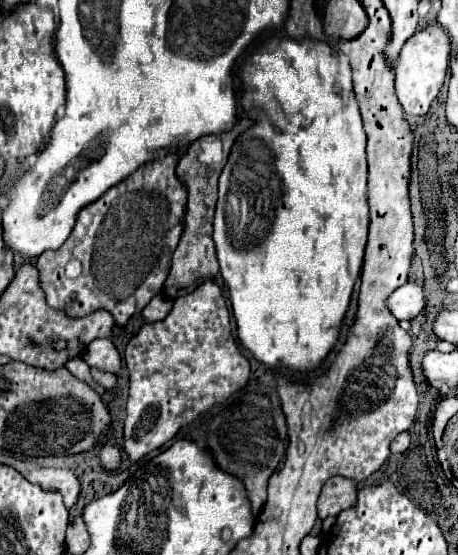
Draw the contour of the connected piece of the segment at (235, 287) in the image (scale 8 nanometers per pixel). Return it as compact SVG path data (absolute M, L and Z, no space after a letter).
M268 38L264 44L256 48L256 52L244 58L240 68L240 76L244 82L244 96L242 106L248 110L248 116L256 120L256 126L248 128L228 156L228 162L220 176L220 198L216 204L214 216L214 242L220 262L220 274L228 286L232 312L236 320L238 340L240 344L254 356L254 360L262 362L264 366L282 366L290 372L312 372L320 368L322 360L332 352L338 344L342 322L350 308L354 284L360 278L362 262L364 262L364 248L368 240L368 198L366 198L366 182L368 182L368 166L366 166L366 132L362 126L360 110L352 90L352 70L350 62L344 54L332 50L328 44L318 40L292 40L292 38Z

